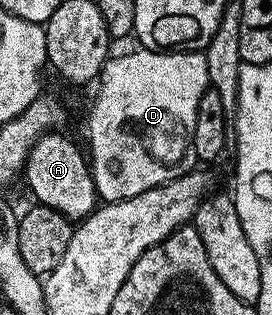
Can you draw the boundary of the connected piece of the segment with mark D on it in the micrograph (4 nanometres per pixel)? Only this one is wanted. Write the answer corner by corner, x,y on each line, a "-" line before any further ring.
136,49
130,54
121,54
118,58
113,56
106,61
99,75
101,87
97,90
93,111
89,114
87,154
91,159
93,183
102,203
139,196
139,192
147,192
147,188
167,184
188,174
199,162
193,143
195,116
199,112
199,100
203,100
203,92
210,89
204,53
195,50
166,52

